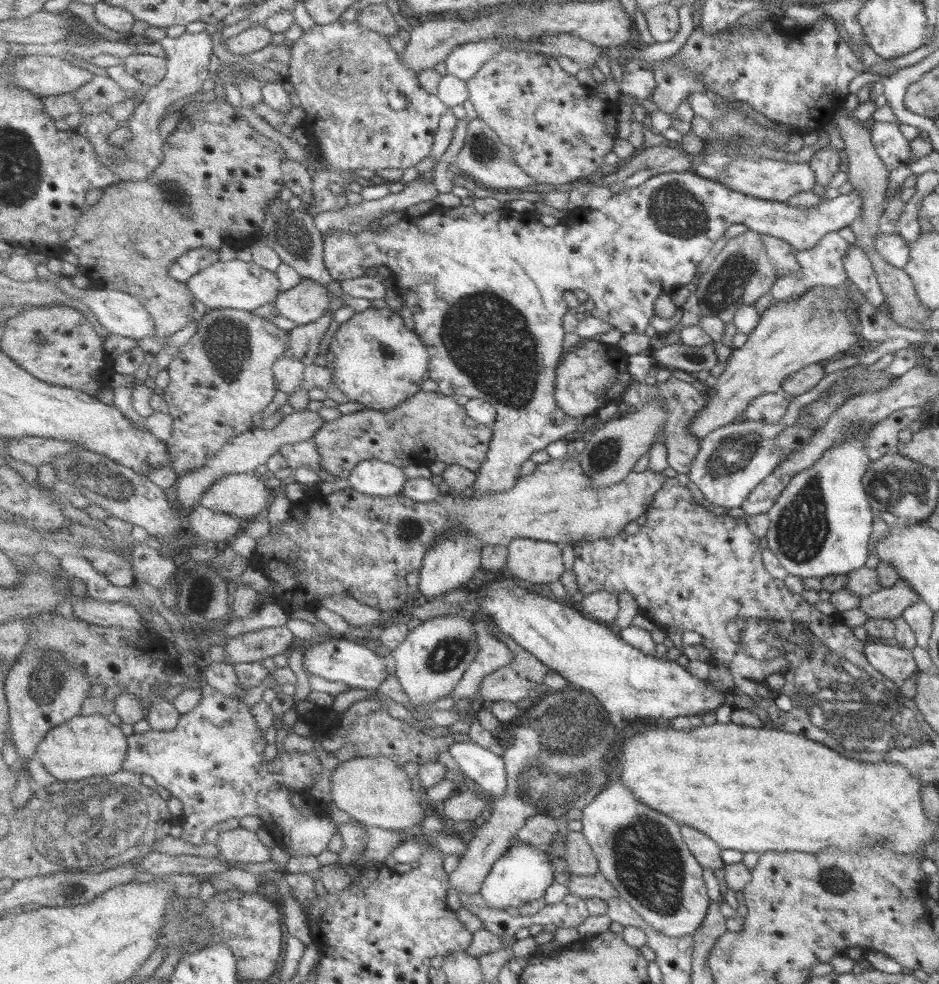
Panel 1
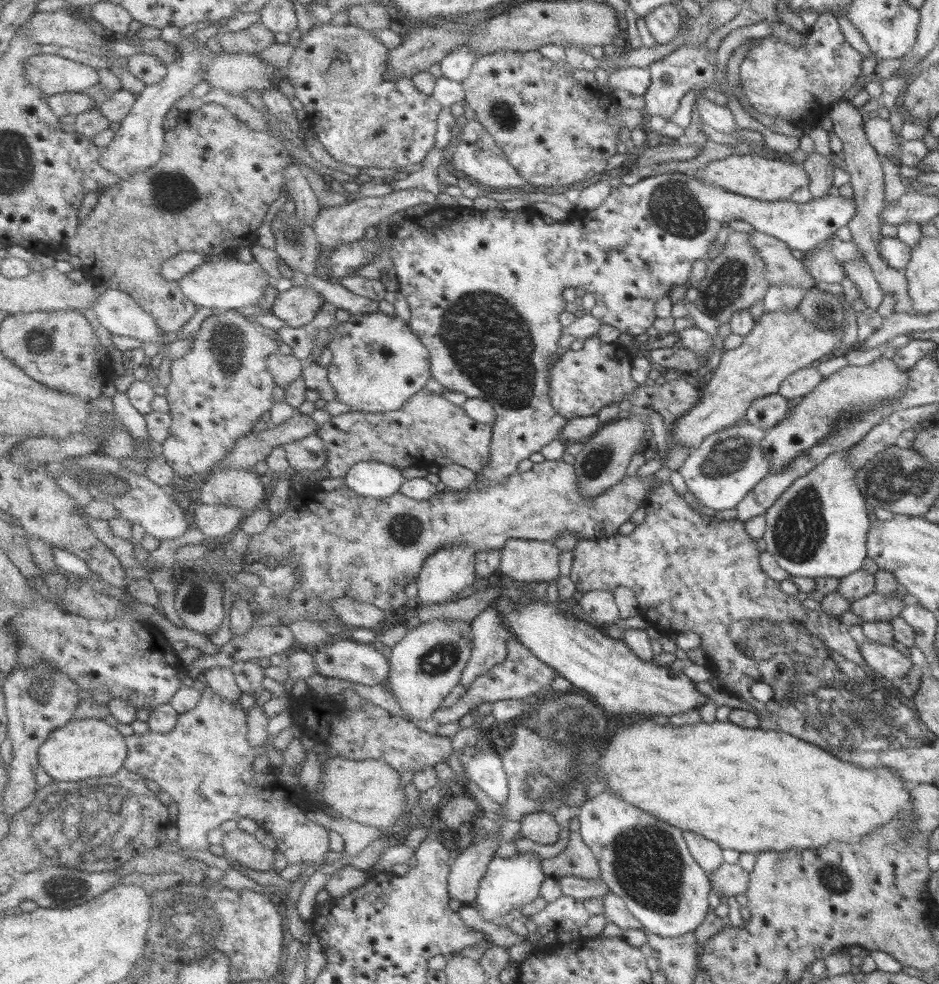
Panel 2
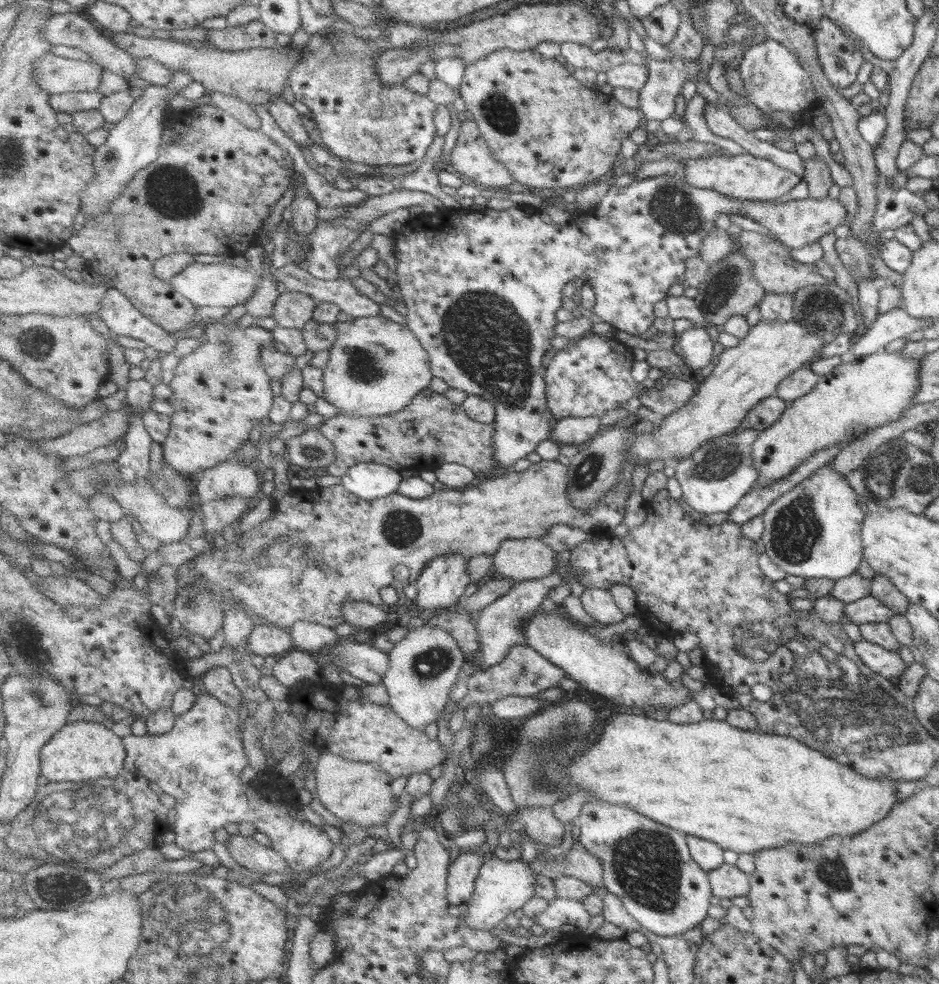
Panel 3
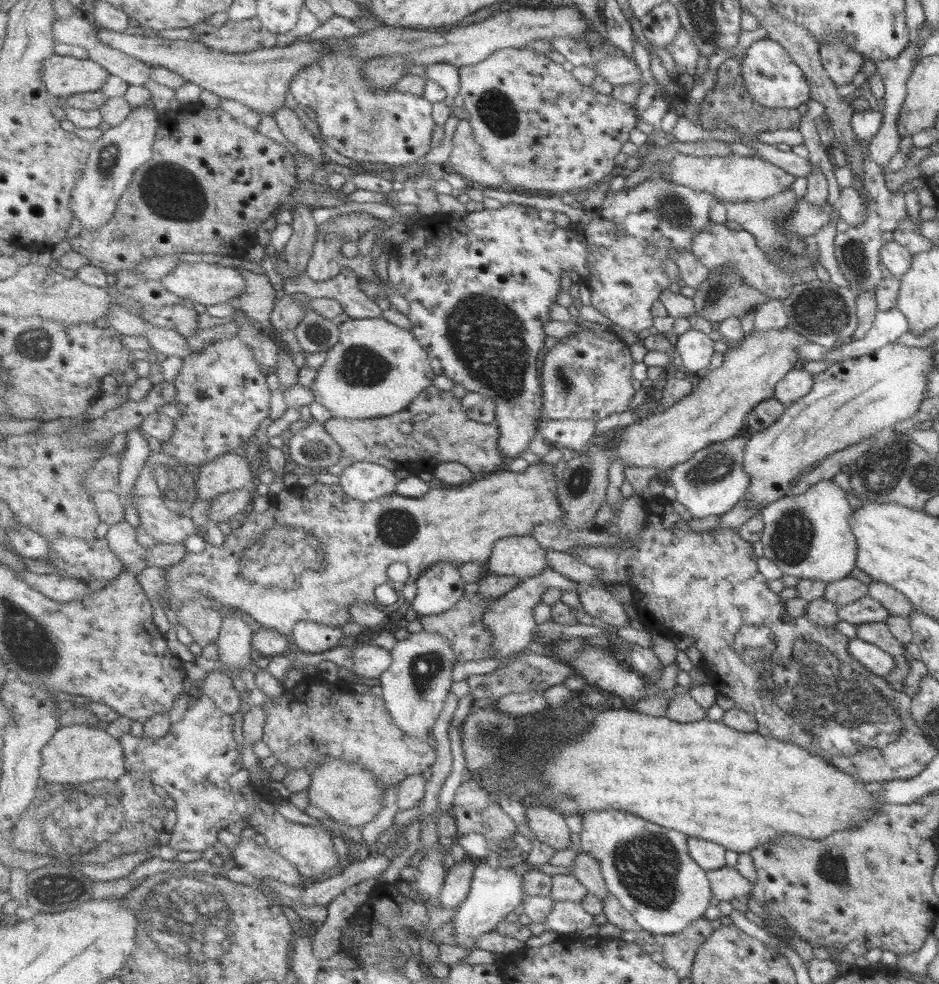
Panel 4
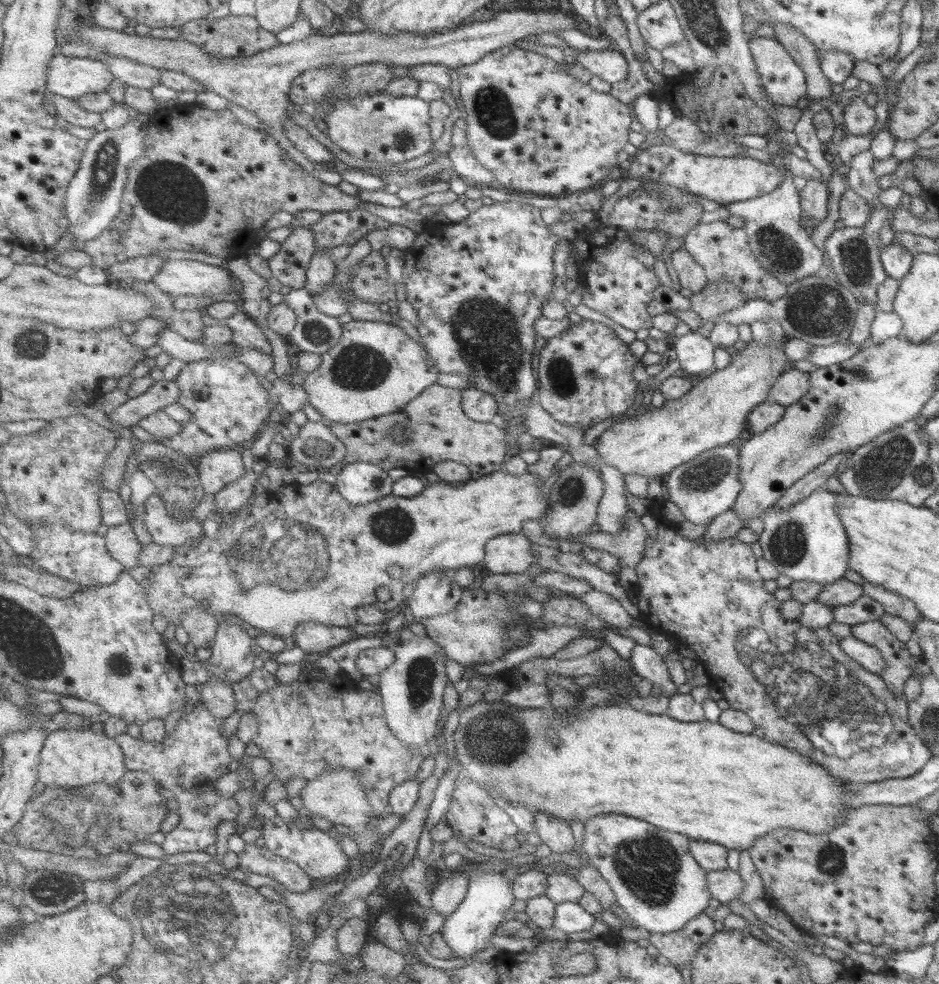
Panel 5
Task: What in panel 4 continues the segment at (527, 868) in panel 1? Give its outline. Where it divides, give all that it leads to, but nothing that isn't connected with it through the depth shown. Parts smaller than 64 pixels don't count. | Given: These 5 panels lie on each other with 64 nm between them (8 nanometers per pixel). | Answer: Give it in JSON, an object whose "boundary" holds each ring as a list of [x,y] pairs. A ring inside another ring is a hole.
{"boundary":[[[481,861],[476,868],[470,898],[461,906],[453,919],[457,928],[457,944],[467,949],[478,948],[479,938],[494,932],[518,906],[525,904],[525,881],[514,868],[492,868]]]}

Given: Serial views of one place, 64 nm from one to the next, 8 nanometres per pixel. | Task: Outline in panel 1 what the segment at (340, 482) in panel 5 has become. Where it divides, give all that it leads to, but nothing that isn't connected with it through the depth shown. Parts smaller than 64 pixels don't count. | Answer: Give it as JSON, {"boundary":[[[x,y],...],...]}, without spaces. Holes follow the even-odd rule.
{"boundary":[[[372,459],[361,462],[349,478],[351,486],[372,496],[400,495],[409,478],[400,465],[390,461]]]}

